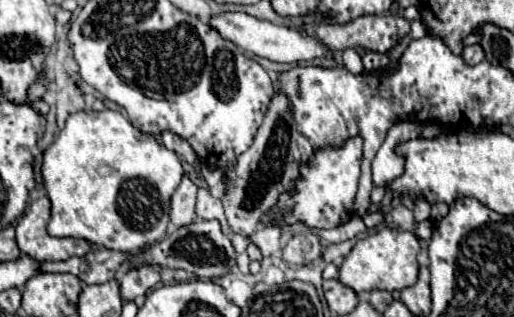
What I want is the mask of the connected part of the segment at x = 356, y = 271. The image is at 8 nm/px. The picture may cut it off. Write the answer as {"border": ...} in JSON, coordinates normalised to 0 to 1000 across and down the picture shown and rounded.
{"border":[[[741,722],[730,741],[718,741],[683,785],[683,798],[671,811],[667,836],[660,842],[660,886],[687,912],[695,931],[698,924],[718,924],[726,912],[749,912],[749,918],[768,918],[768,912],[788,912],[796,899],[807,899],[811,886],[811,798],[819,773],[811,748],[800,729],[768,729],[768,722]]]}

